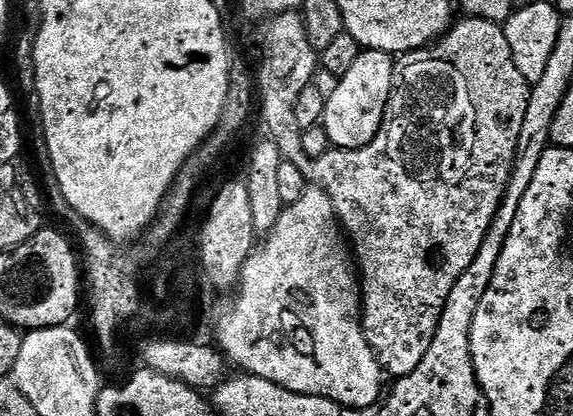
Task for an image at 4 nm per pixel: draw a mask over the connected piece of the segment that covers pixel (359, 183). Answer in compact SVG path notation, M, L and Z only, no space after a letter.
M474 16L474 17L472 17L472 18L471 18L471 20L462 20L462 21L460 21L460 20L461 20L461 19L459 19L459 20L458 20L458 21L457 21L457 23L455 23L455 24L454 24L454 25L453 25L453 27L451 27L451 29L450 29L450 31L449 31L449 32L447 32L447 33L446 33L446 35L445 35L445 36L439 36L439 37L438 37L438 39L437 39L437 40L435 40L435 41L434 41L434 43L433 43L433 44L431 44L431 45L429 45L429 46L427 46L427 47L425 47L425 48L419 48L419 49L418 49L418 51L417 51L417 52L408 52L408 53L405 53L405 54L402 54L402 55L399 55L399 56L398 56L398 57L397 57L397 60L396 60L396 64L397 64L397 67L398 67L398 69L397 69L397 71L395 71L395 74L394 74L394 81L393 81L393 82L392 82L392 86L391 86L391 87L390 87L390 97L389 97L389 98L388 98L388 102L387 102L387 103L386 103L386 109L385 109L385 110L384 110L384 118L383 118L383 119L382 119L382 129L380 129L380 131L379 131L379 132L378 132L378 133L377 133L377 134L376 134L376 138L372 138L372 142L371 142L371 143L370 143L370 144L369 144L369 145L368 145L368 146L364 146L364 147L363 147L363 148L343 148L343 149L341 149L341 150L329 150L329 151L328 151L328 152L326 152L326 153L325 153L325 154L323 154L323 156L322 156L322 157L320 157L320 158L318 158L318 159L315 159L315 160L314 160L314 161L313 161L313 163L311 163L311 164L310 164L310 166L311 166L311 168L310 168L310 172L309 172L309 168L308 168L308 176L309 176L309 179L310 179L310 180L311 180L311 181L313 181L313 183L314 183L314 184L315 184L315 185L317 185L317 187L319 187L319 188L321 188L321 189L322 189L322 191L324 191L324 192L326 192L326 193L327 193L327 194L328 194L328 198L329 198L329 199L330 199L330 201L331 201L331 202L332 202L332 206L333 206L333 207L334 207L334 214L335 214L335 216L337 216L337 218L338 218L338 223L339 223L339 225L341 225L341 227L342 227L342 228L343 228L343 229L344 229L344 232L345 232L345 235L346 235L346 236L347 236L347 237L348 237L348 240L349 240L349 243L350 243L350 244L351 244L351 245L352 245L352 252L353 252L353 255L354 255L354 256L355 256L355 257L356 257L356 268L357 268L357 271L358 271L358 272L359 272L359 273L360 273L360 323L361 323L361 325L362 325L362 333L363 333L363 334L364 334L364 335L366 335L366 341L368 341L368 343L369 343L369 344L370 344L370 347L371 347L371 348L373 348L373 350L374 350L374 354L375 354L375 356L377 356L377 357L378 357L378 364L379 364L379 366L380 366L380 367L382 367L382 371L383 371L383 373L386 373L386 374L389 374L389 375L390 375L390 372L391 372L391 374L392 374L392 375L394 375L394 378L401 378L401 377L404 377L404 376L407 376L407 375L408 375L408 374L412 374L412 370L416 370L416 366L420 366L420 362L421 362L421 361L422 361L422 359L423 359L423 358L424 358L424 354L428 354L428 346L429 346L429 345L430 345L430 343L431 343L431 342L432 342L432 338L433 338L433 337L434 337L434 335L435 335L435 334L436 334L436 330L437 330L437 329L438 329L438 323L439 323L439 322L440 322L440 318L441 318L441 317L442 317L442 311L443 311L443 310L444 310L444 306L445 306L445 305L446 305L446 303L447 303L447 302L448 302L448 294L452 294L452 286L456 286L456 282L457 282L457 281L458 281L458 280L459 280L459 278L461 278L461 277L462 277L462 276L463 276L463 274L464 274L464 273L466 273L466 272L467 272L467 270L468 270L468 269L470 269L470 267L472 267L472 266L473 266L473 265L474 265L474 259L476 259L476 258L477 258L477 257L478 257L478 256L479 256L479 255L480 255L480 253L481 253L481 252L482 252L482 251L483 251L483 248L482 248L482 242L483 242L483 241L484 241L484 240L485 240L485 238L486 238L486 231L488 231L488 230L489 230L489 228L490 228L490 223L492 223L492 222L493 222L493 220L494 220L494 215L496 215L496 214L497 214L497 212L498 212L498 207L500 207L500 206L501 206L501 204L502 204L502 195L504 195L504 194L505 194L505 192L506 192L506 183L508 183L508 182L509 182L509 183L511 183L511 180L512 180L512 173L513 173L513 171L514 171L514 157L515 157L515 155L516 155L516 153L517 153L517 150L518 150L518 139L519 139L519 138L520 138L520 130L521 130L521 129L522 129L522 127L523 127L523 126L524 126L524 114L528 114L528 102L529 102L529 101L530 101L530 90L531 90L531 85L530 85L530 84L529 84L529 83L528 83L528 78L527 78L527 76L525 76L525 75L524 75L524 74L520 74L520 70L519 70L519 69L518 69L518 67L517 67L517 66L516 66L516 62L515 62L515 61L514 61L514 60L512 60L512 59L509 59L509 58L508 58L508 56L507 56L507 53L506 53L506 52L505 52L505 51L504 51L504 49L505 49L505 48L506 48L506 30L505 30L505 27L503 27L503 25L502 25L502 24L501 24L501 23L498 23L498 24L493 24L493 22L492 22L492 21L490 21L490 20L481 20L481 18L480 18L480 17L478 17L478 16Z

